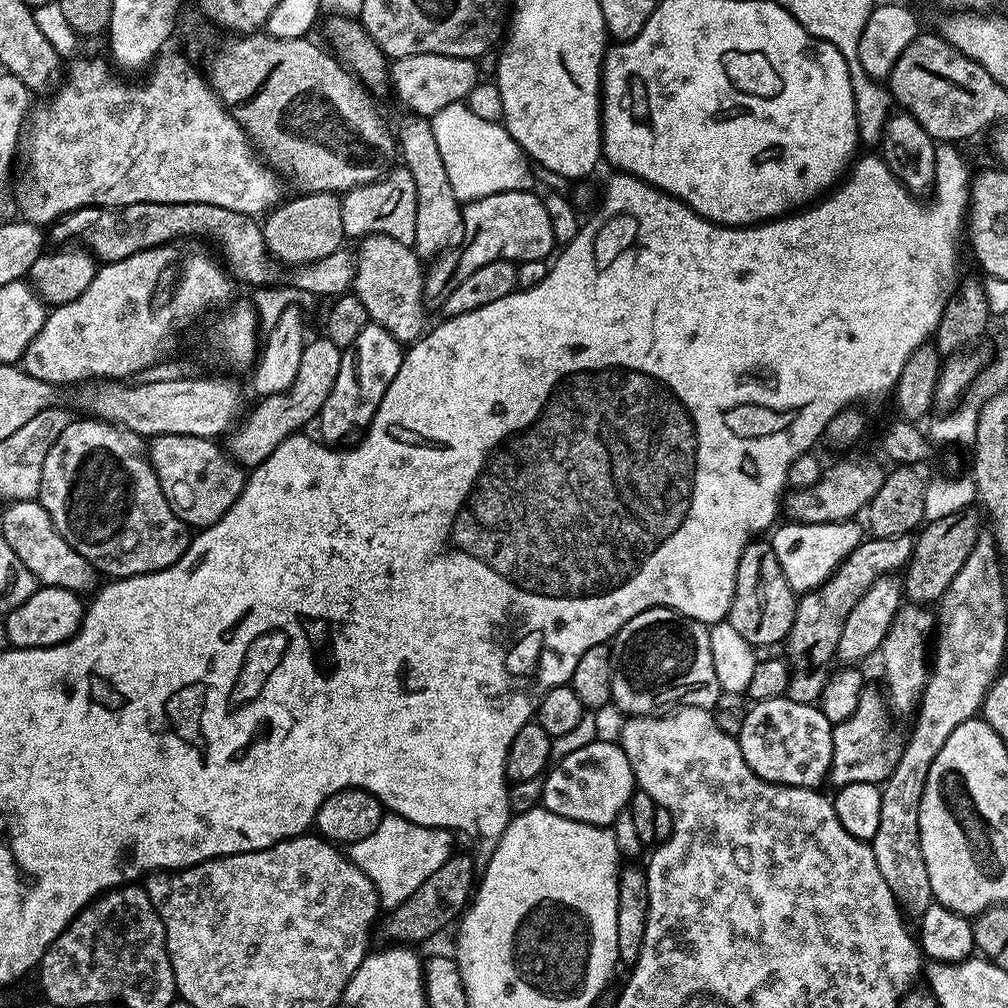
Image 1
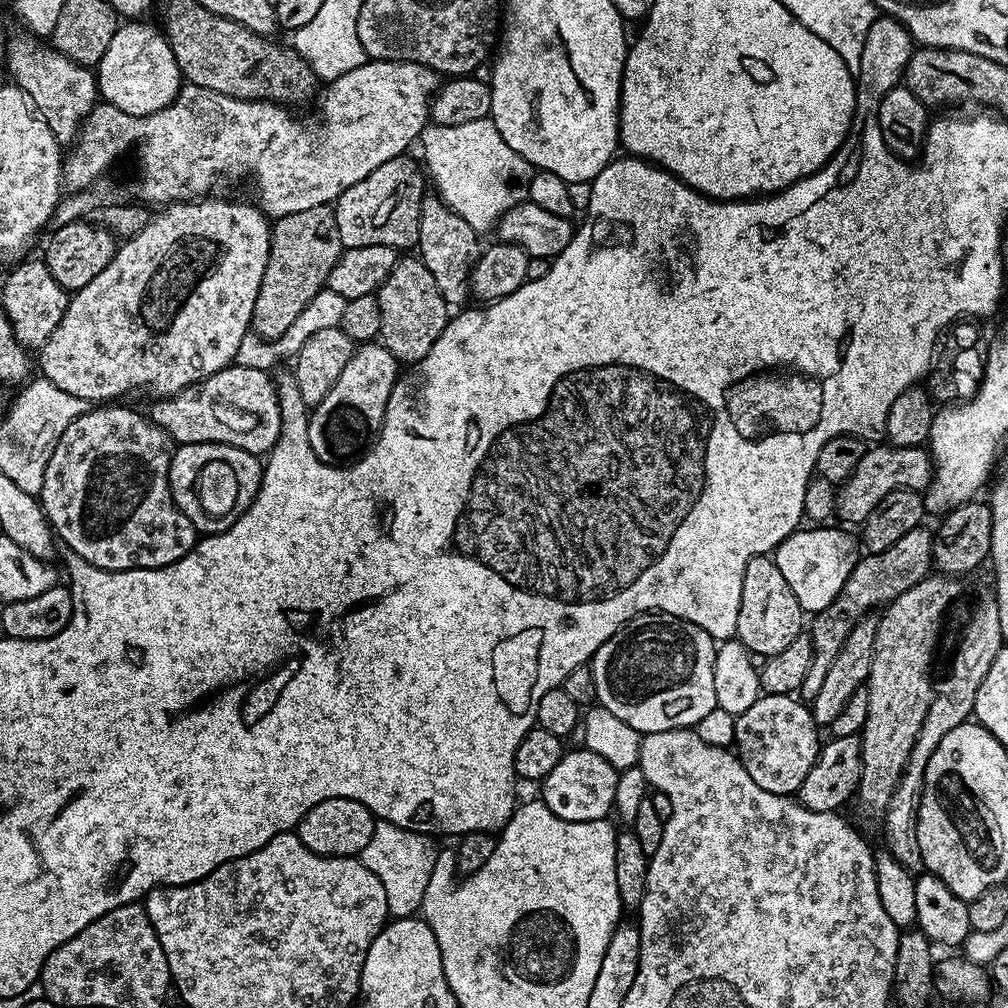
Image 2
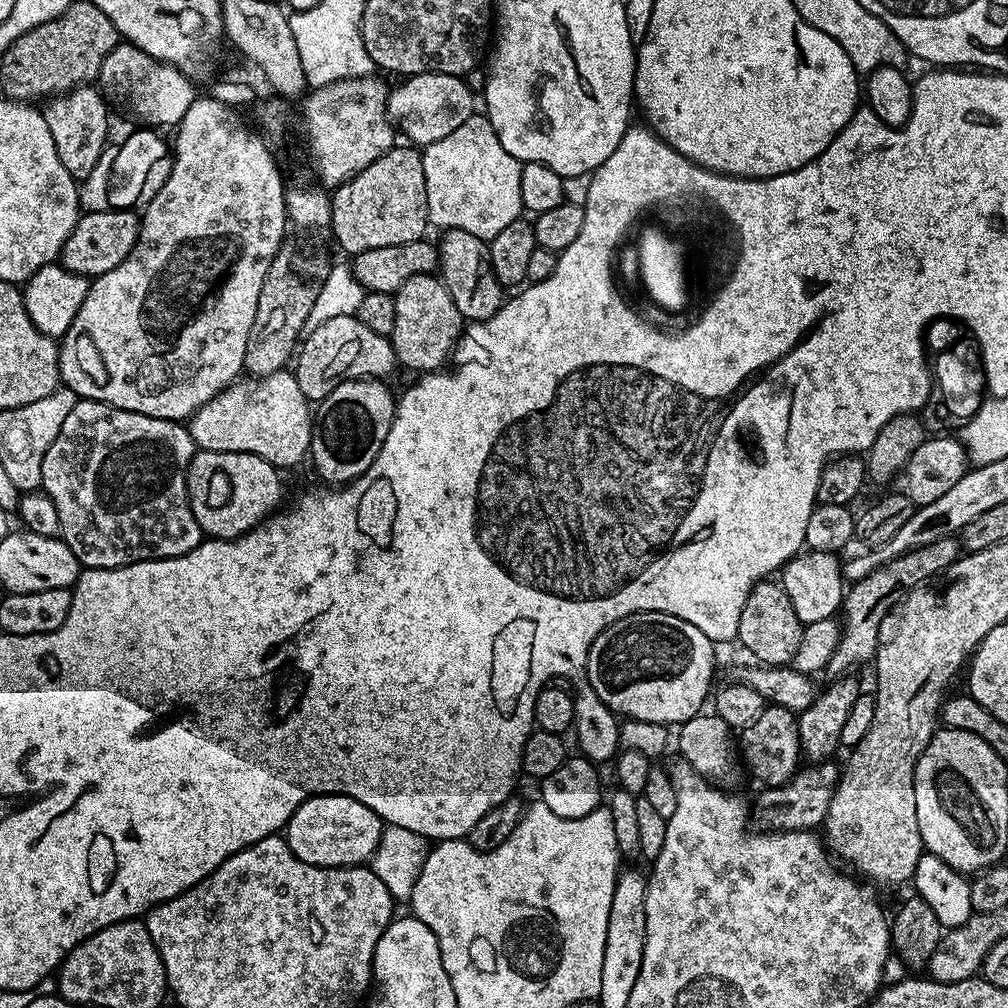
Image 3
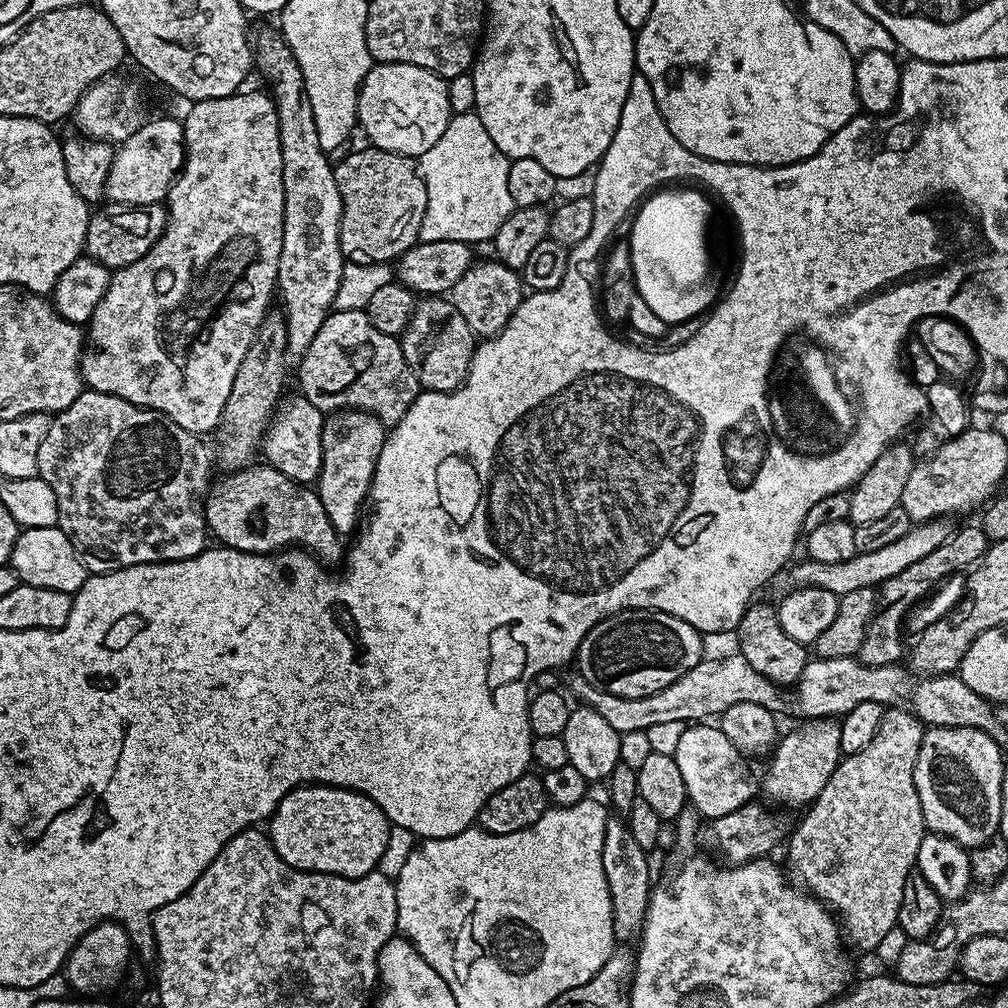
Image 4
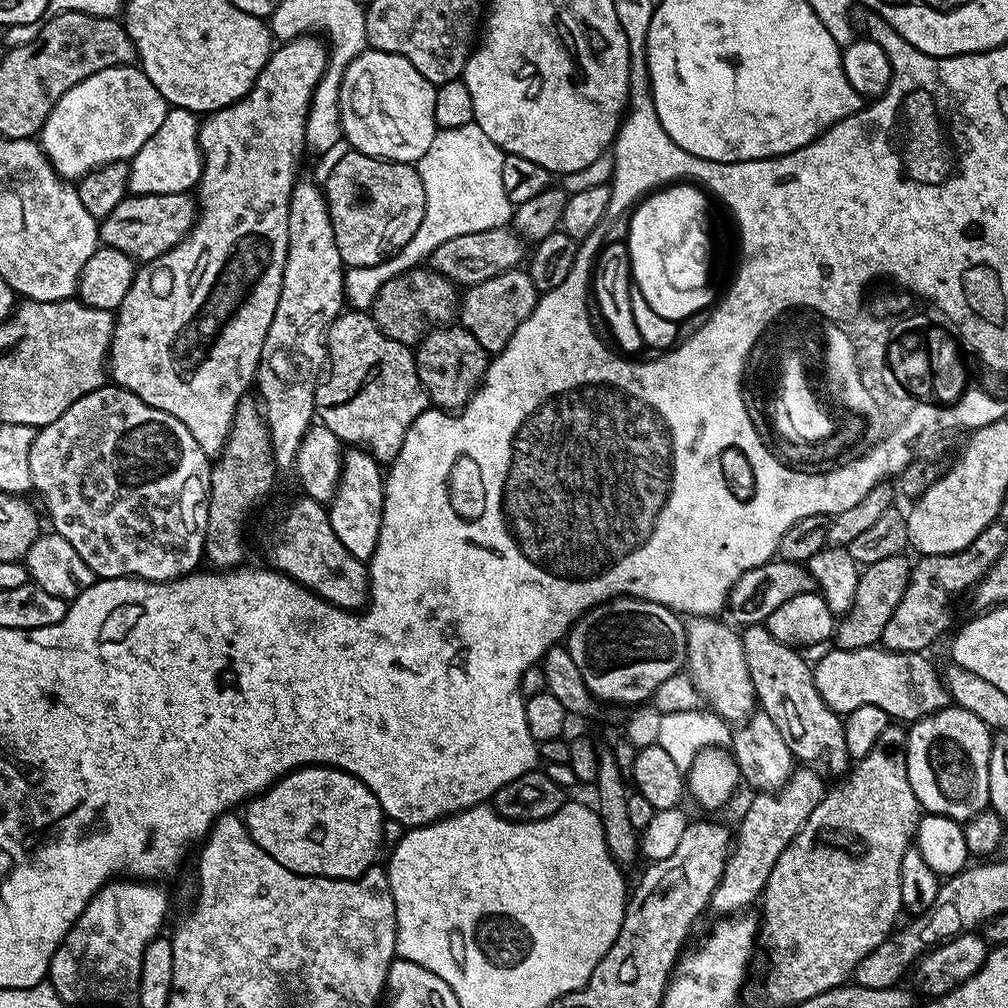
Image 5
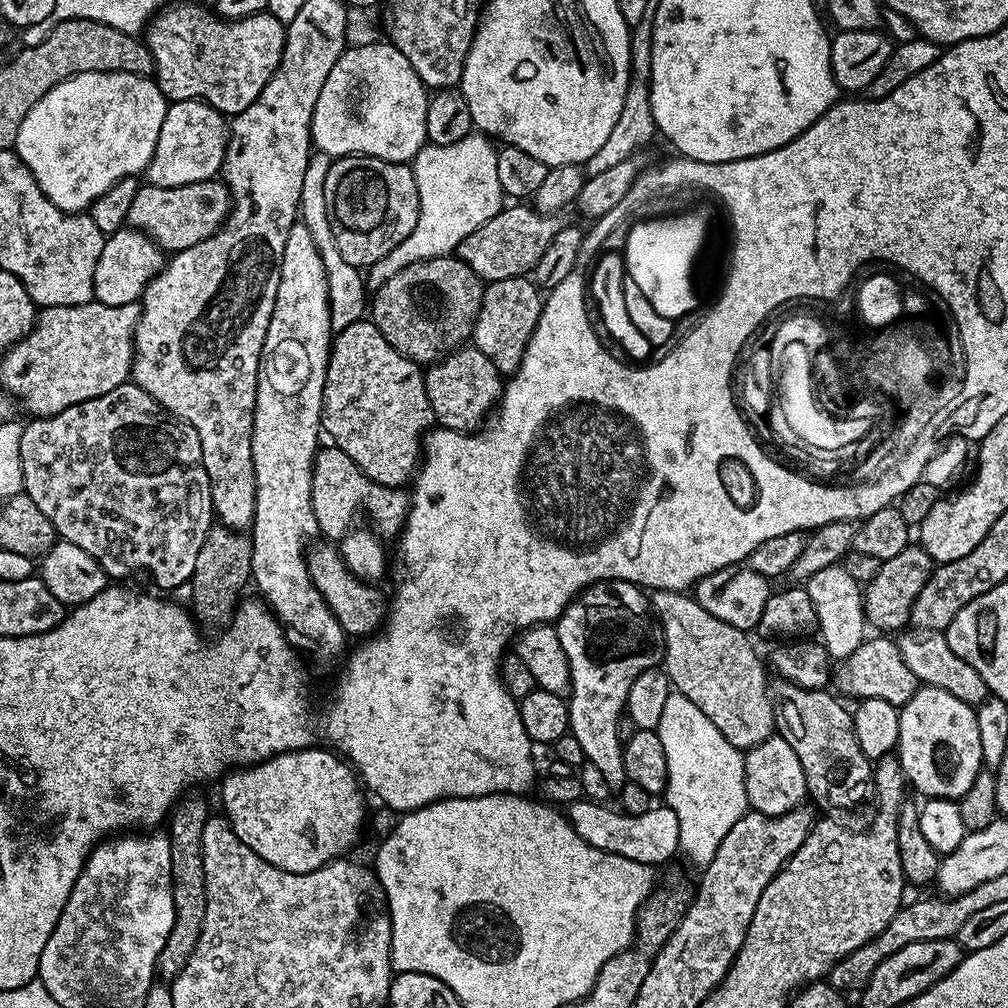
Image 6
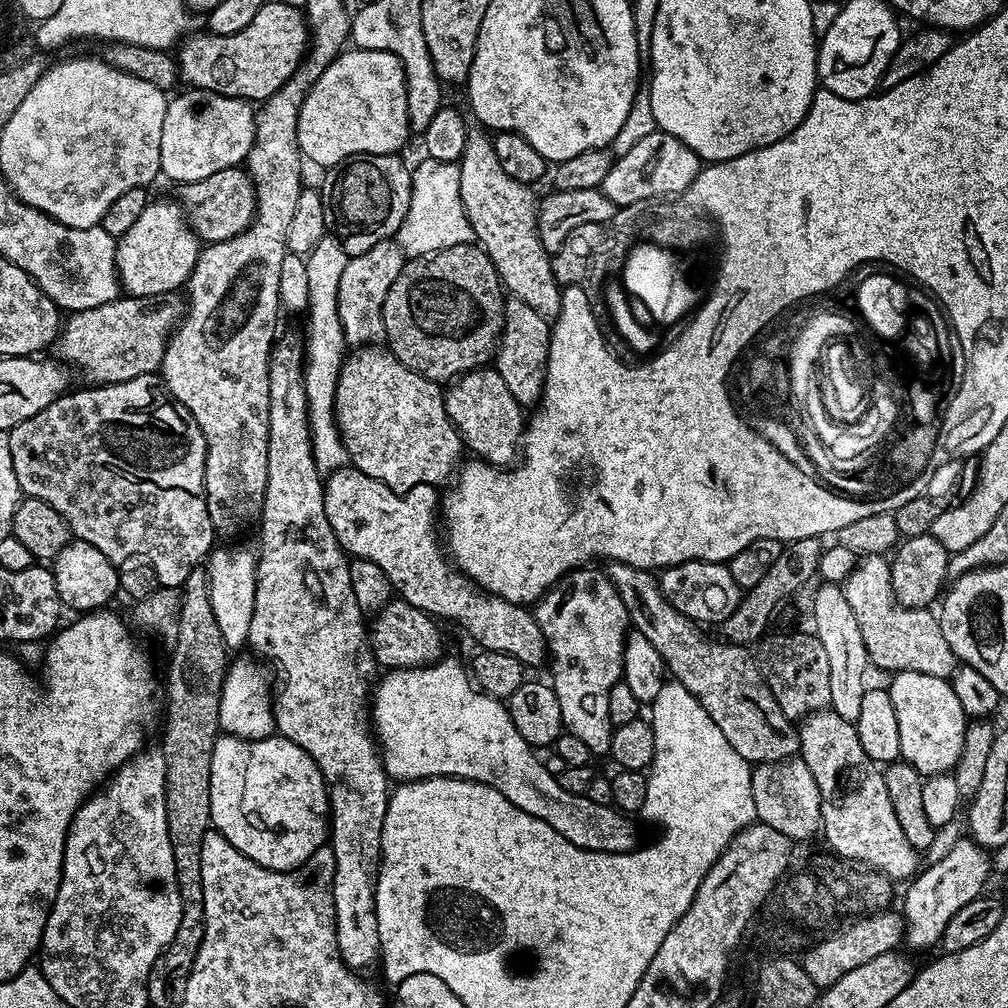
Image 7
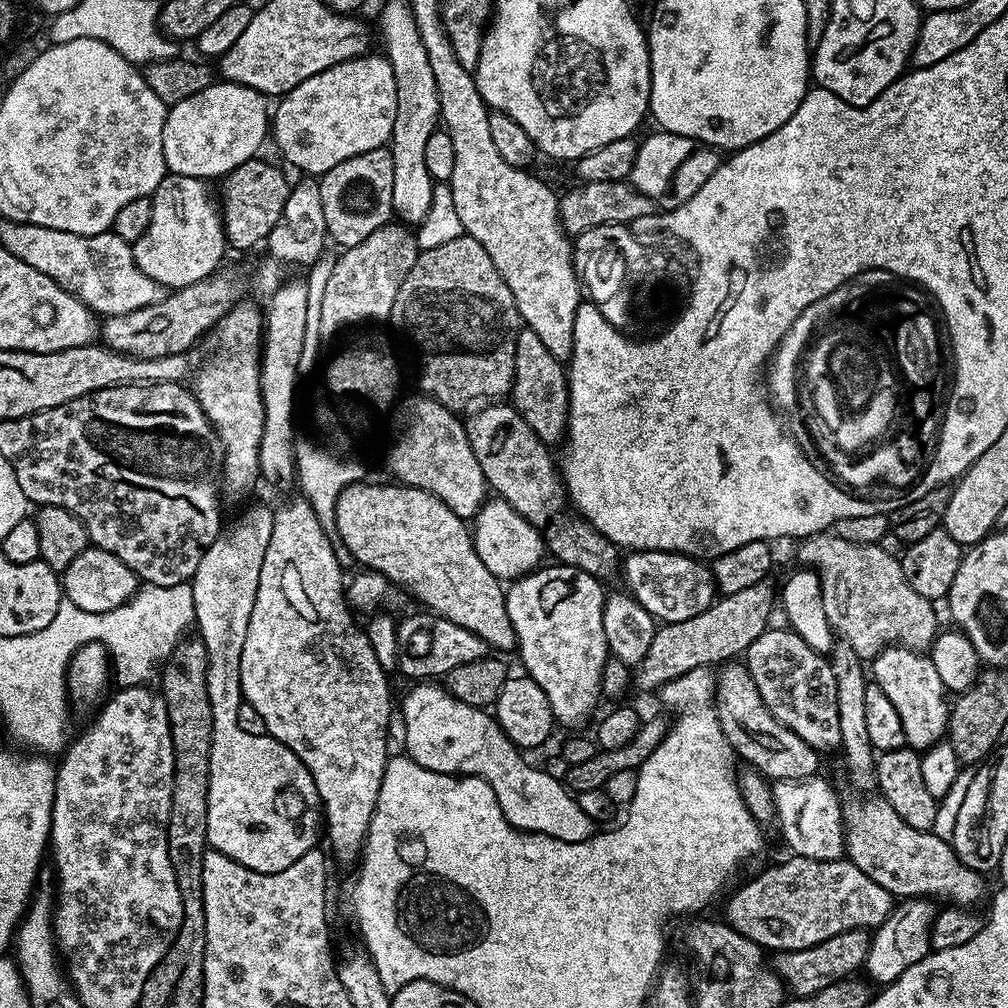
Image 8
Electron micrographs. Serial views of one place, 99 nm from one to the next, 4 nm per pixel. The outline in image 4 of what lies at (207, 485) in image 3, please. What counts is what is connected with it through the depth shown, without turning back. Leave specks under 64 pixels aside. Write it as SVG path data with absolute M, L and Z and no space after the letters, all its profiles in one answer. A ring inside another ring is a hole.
M253 462L221 477L211 481L202 511L207 531L211 535L213 532L223 547L271 554L299 546L310 550L325 566L339 565L345 559L346 544L340 541L341 533L334 530L319 494L309 485L286 478L267 462Z

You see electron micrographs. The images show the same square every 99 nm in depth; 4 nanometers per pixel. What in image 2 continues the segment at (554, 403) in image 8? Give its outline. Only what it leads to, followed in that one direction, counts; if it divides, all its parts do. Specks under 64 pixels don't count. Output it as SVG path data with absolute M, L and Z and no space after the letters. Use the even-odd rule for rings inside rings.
M436 194L425 195L419 214L418 259L434 274L434 283L442 290L442 298L450 306L460 306L470 296L472 268L482 251L480 234L464 218L454 214Z

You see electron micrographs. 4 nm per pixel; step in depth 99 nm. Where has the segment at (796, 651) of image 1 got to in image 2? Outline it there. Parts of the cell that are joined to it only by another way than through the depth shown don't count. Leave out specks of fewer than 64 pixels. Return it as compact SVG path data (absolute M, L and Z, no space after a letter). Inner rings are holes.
M921 526L910 530L910 534L902 534L902 538L898 538L898 542L894 542L894 546L875 554L861 555L857 559L854 570L850 574L850 578L846 578L846 586L842 586L838 598L834 598L834 602L830 602L830 606L826 606L826 610L815 613L813 620L816 621L813 624L811 621L810 635L816 657L810 662L806 682L802 682L800 687L799 695L805 701L811 702L818 694L818 690L822 690L822 681L830 671L830 662L834 662L834 658L838 658L838 650L842 650L852 627L869 610L872 610L875 604L886 606L894 598L898 598L898 594L910 590L910 586L922 582L929 576L934 568L933 550L933 529Z

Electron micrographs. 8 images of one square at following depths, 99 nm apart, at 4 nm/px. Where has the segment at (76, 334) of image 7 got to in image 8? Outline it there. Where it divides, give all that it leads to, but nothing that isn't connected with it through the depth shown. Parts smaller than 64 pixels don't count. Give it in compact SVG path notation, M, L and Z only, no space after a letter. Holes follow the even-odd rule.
M217 270L205 280L194 282L185 288L177 288L162 300L155 300L142 310L130 310L130 314L109 316L102 324L102 343L115 352L129 352L141 358L162 358L187 353L188 347L203 332L211 333L219 320L245 299L247 280L238 272Z

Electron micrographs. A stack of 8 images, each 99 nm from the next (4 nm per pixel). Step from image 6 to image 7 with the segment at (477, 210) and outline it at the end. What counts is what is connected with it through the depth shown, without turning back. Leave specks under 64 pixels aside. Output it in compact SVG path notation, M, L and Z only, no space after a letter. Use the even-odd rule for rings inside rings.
M429 158L422 160L420 165L415 165L412 173L410 210L406 210L406 218L394 237L408 258L446 250L450 246L467 244L473 239L472 227L462 206L459 163Z

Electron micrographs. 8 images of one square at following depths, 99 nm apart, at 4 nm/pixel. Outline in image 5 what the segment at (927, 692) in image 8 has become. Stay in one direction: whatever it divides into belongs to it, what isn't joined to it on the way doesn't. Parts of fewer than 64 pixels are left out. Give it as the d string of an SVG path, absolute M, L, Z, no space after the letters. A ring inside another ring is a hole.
M955 706L924 716L907 729L910 786L925 813L967 822L989 807L992 737L982 718Z

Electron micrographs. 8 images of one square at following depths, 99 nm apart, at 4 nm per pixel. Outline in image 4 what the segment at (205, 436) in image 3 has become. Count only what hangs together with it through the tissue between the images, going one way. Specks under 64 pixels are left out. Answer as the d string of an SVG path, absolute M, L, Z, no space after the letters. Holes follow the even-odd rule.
M295 394L277 407L262 441L262 456L273 468L297 484L315 485L322 466L322 426L325 413L303 394Z

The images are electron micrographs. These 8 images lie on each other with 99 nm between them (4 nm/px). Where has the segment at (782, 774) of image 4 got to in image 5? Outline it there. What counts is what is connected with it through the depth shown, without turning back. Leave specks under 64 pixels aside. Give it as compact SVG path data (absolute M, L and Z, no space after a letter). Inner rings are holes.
M800 766L793 771L792 777L790 777L782 787L777 788L775 792L762 792L753 795L753 800L749 802L748 809L745 810L744 817L742 817L740 820L740 829L738 829L737 832L734 832L732 851L728 853L728 861L724 867L724 873L722 874L722 878L718 882L718 886L712 895L712 903L710 905L711 911L714 910L716 912L720 912L716 914L740 914L747 909L744 908L747 906L747 904L752 904L755 902L755 900L757 903L757 901L761 899L766 882L770 878L770 870L774 870L774 862L778 862L778 854L782 854L782 850L786 850L786 846L790 846L790 842L796 835L799 834L799 832L802 830L802 826L806 826L806 818L810 818L810 814L814 814L814 809L818 807L818 802L822 802L822 798L824 797L824 793L826 791L826 783L824 784L823 779L825 780L825 777L821 775L817 769L811 766Z

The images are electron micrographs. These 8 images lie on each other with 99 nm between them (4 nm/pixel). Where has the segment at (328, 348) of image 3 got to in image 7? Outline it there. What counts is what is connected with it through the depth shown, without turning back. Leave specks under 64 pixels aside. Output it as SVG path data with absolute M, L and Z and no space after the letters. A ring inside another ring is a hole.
M383 347L353 352L356 352L353 356L351 353L343 359L335 407L335 424L343 437L351 467L370 478L378 478L378 482L401 494L423 484L447 485L461 463L462 441L454 422L450 422L450 414L446 414L441 385L430 378L422 378L422 374L410 370L410 366L402 366L402 362Z

